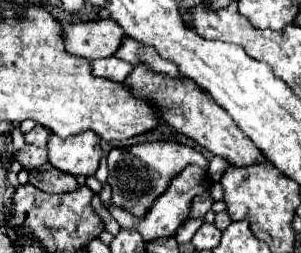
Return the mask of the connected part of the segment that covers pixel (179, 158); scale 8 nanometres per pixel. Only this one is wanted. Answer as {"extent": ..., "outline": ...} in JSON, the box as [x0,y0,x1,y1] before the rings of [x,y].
{"extent":[107,141,209,215],"outline":[[[151,141],[131,147],[113,147],[107,155],[107,165],[109,165],[107,181],[113,187],[115,205],[135,215],[143,215],[151,207],[151,201],[159,193],[163,193],[163,189],[167,189],[171,177],[175,177],[175,173],[179,173],[179,169],[187,167],[189,163],[199,165],[203,171],[209,169],[209,161],[197,149],[177,141]]]}

